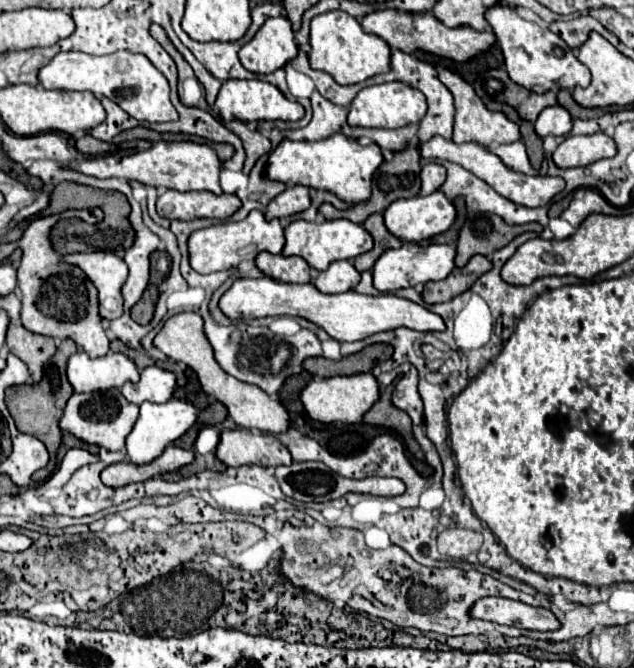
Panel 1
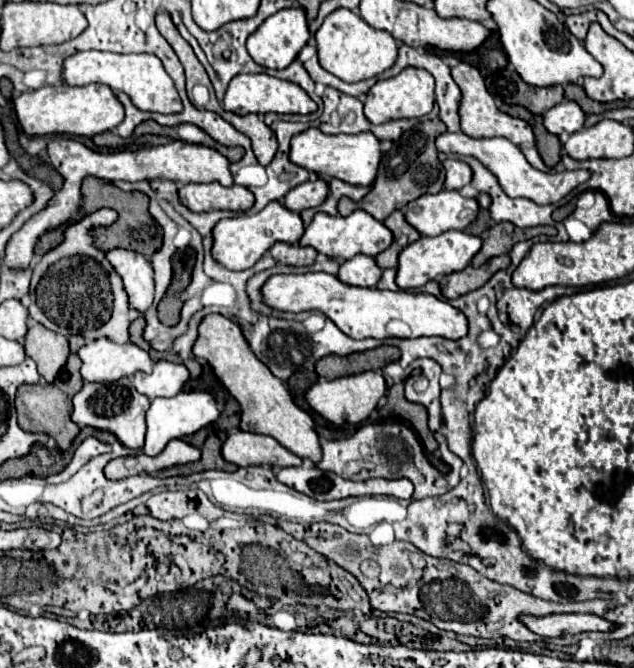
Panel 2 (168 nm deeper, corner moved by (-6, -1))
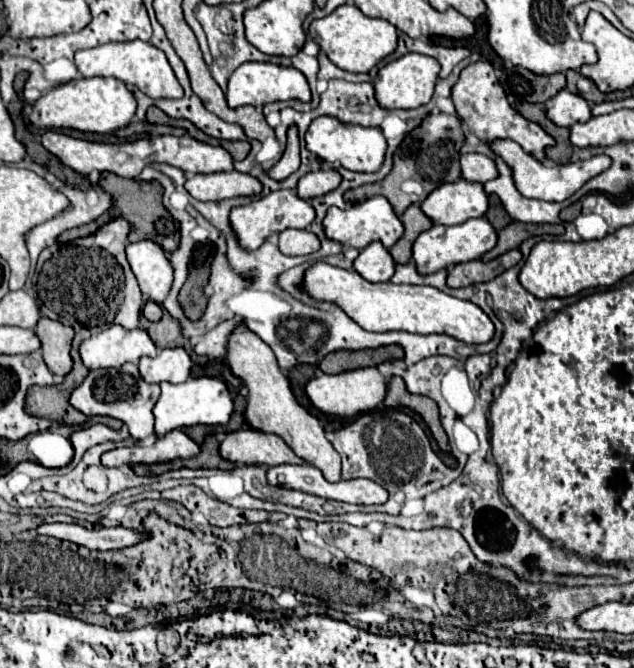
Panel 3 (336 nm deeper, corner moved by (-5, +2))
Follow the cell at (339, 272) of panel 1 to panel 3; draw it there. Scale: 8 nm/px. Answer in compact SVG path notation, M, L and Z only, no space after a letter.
M374 241L360 251L358 259L354 261L354 269L364 279L372 283L380 283L380 281L390 281L396 269L396 261L392 261L390 251L380 241Z

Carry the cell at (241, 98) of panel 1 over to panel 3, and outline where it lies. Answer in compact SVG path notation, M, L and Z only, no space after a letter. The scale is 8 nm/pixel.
M244 63L240 65L230 81L228 81L228 91L226 91L226 99L228 105L240 107L240 105L254 105L254 107L262 107L266 103L274 103L274 101L288 101L288 99L300 99L300 101L310 101L310 87L308 81L304 77L302 71L294 69L294 67L280 67L274 63Z

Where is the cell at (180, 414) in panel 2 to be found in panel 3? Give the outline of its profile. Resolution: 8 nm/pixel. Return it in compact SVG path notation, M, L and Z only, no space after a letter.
M190 377L184 383L162 383L162 393L160 399L154 407L154 417L156 417L156 435L166 435L172 429L180 427L190 427L190 425L226 425L230 415L234 411L232 397L228 393L228 387L222 379L214 377Z

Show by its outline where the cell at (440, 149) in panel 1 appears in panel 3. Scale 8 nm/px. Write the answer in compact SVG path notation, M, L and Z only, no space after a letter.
M492 141L490 145L492 145L494 153L502 155L504 161L510 165L518 191L524 197L532 197L532 199L540 199L540 201L564 201L564 199L572 197L586 181L600 175L602 171L606 171L612 165L612 159L608 155L594 155L594 157L584 159L584 161L572 161L572 163L566 163L566 165L548 167L548 165L536 161L532 155L528 155L514 141Z

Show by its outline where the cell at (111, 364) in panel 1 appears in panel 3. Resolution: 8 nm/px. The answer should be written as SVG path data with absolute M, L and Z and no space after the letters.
M112 325L80 345L80 355L88 369L120 367L128 361L138 363L140 357L156 357L156 353L158 347L142 327L124 329L120 325Z

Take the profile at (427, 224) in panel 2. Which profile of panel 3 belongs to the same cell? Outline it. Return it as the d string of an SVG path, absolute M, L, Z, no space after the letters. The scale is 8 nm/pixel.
M458 179L434 189L420 207L434 223L460 225L488 211L488 195L482 183Z

